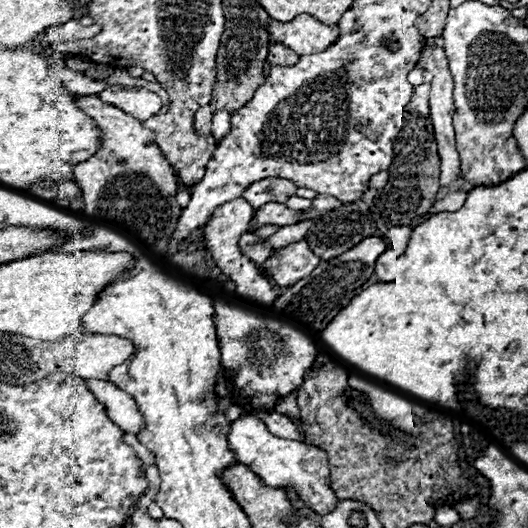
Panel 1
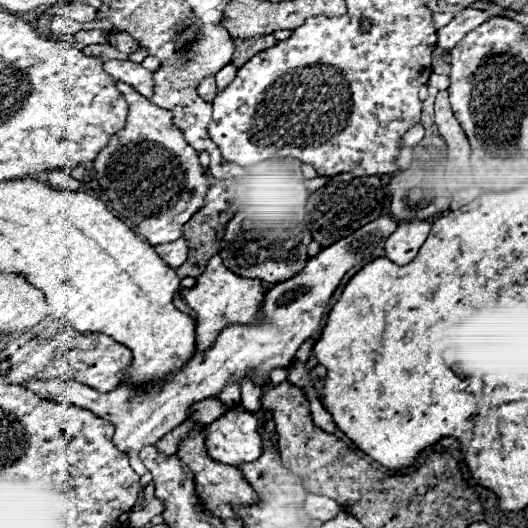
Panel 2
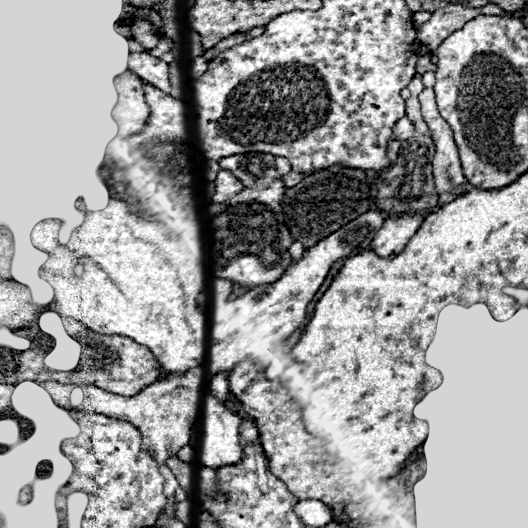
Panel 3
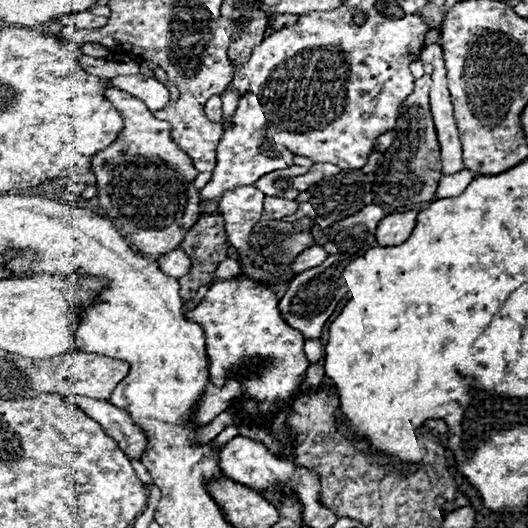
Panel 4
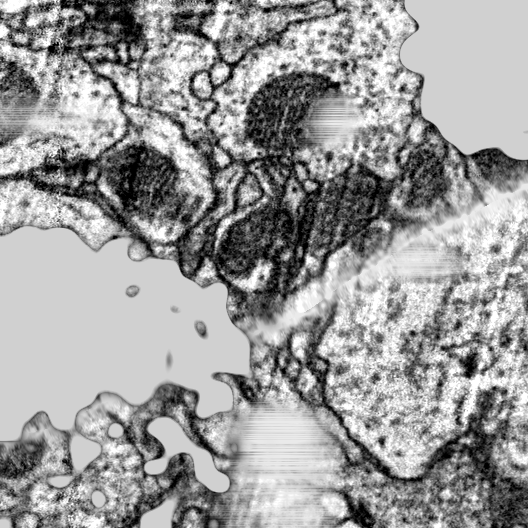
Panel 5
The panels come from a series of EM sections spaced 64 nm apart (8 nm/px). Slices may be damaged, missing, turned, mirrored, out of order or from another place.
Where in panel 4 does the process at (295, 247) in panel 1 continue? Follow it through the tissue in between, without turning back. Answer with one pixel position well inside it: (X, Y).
(315, 256)

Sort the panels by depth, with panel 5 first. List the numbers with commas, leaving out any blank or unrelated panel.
5, 3, 2, 4, 1

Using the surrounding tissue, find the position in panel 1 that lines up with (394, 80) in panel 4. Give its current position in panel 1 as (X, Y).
(395, 115)

